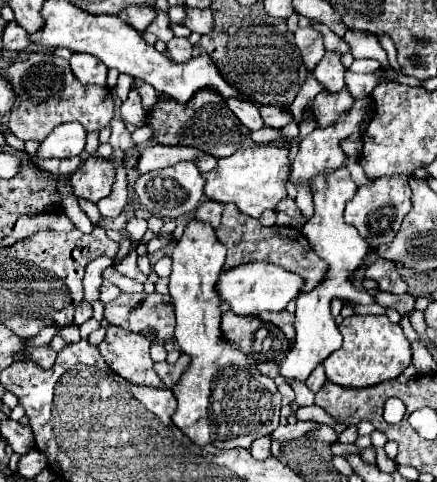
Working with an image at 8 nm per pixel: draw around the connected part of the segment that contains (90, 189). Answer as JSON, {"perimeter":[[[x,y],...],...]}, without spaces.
{"perimeter":[[[90,156],[78,170],[72,174],[70,182],[76,196],[88,198],[90,202],[98,202],[112,192],[116,170],[110,160]]]}

